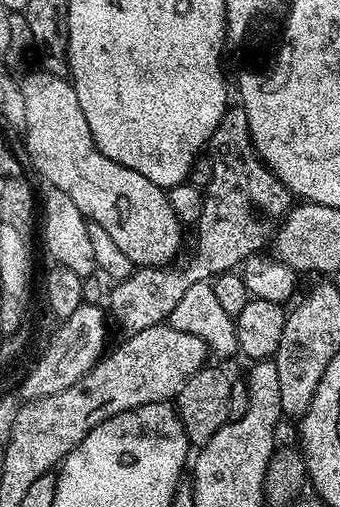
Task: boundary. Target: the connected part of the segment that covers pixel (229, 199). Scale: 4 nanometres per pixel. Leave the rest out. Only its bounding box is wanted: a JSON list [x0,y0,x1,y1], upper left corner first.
[107,106,291,334]

